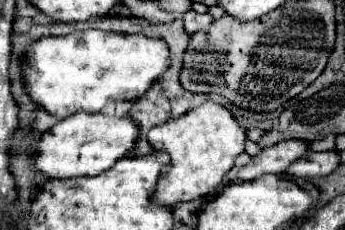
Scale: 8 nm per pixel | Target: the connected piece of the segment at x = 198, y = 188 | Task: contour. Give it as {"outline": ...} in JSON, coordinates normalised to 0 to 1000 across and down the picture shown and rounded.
{"outline":[[[597,435],[522,513],[487,522],[441,557],[423,600],[446,652],[481,661],[493,678],[493,704],[458,765],[441,843],[441,878],[481,904],[499,904],[516,878],[574,870],[620,843],[620,826],[638,809],[638,783],[649,783],[649,765],[672,739],[678,687],[707,661],[713,617],[707,557],[690,548],[678,504],[655,470],[614,435]]]}

